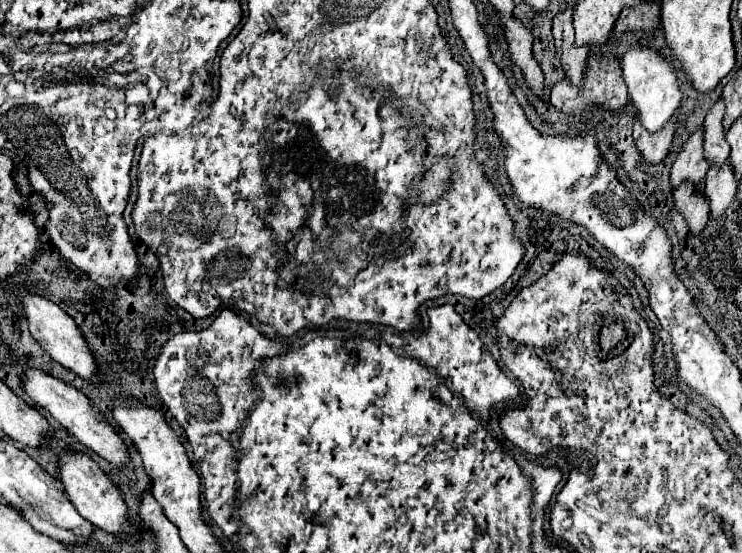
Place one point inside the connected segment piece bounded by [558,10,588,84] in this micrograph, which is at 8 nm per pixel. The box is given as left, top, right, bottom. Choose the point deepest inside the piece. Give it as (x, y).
(573, 60)

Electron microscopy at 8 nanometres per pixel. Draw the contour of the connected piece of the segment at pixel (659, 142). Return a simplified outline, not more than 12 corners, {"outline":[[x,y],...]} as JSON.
{"outline":[[676,116],[648,134],[634,120],[634,142],[642,160],[660,164],[670,150]]}

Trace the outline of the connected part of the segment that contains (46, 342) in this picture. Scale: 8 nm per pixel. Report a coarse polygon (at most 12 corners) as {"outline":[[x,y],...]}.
{"outline":[[26,292],[22,310],[34,340],[84,380],[96,366],[74,320]]}

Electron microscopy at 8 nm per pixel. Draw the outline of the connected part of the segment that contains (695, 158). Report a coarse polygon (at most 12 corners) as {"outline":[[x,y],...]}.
{"outline":[[698,128],[670,170],[670,186],[698,186],[706,170],[702,128]]}

